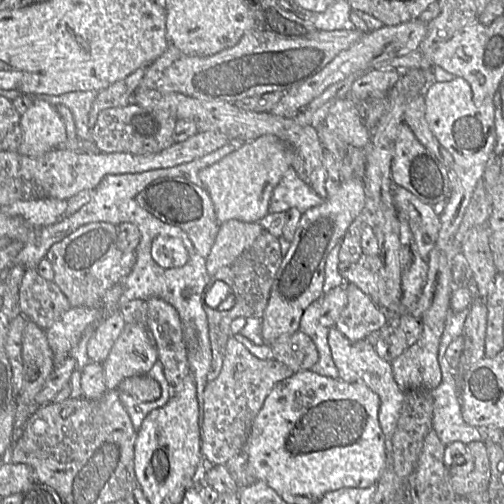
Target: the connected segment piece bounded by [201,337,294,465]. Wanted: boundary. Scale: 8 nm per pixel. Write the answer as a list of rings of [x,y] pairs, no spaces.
[[[230,337],[218,377],[208,382],[203,392],[201,453],[209,465],[226,464],[243,452],[254,419],[266,397],[280,381],[294,374],[289,367],[275,360],[261,360]]]

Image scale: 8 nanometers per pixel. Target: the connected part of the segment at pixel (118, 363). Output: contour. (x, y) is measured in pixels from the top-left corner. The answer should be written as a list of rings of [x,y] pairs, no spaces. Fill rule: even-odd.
[[[126,325],[102,362],[107,389],[119,389],[125,379],[147,374],[157,361],[158,352],[147,326]]]

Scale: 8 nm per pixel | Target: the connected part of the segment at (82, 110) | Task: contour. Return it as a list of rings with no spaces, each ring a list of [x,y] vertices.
[[[74,91],[61,95],[29,95],[32,99],[41,99],[52,106],[63,105],[67,107],[75,122],[76,137],[80,140],[90,140],[89,113],[93,101],[97,96],[96,91]]]

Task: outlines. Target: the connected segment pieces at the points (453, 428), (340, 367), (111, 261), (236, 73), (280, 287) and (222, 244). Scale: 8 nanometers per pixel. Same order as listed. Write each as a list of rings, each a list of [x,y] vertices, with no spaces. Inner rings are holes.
[[[443,367],[441,383],[432,389],[431,393],[434,400],[433,430],[444,445],[454,442],[469,444],[471,442],[483,441],[482,429],[470,426],[463,419],[455,373],[451,373],[448,368]]]
[[[336,327],[330,328],[328,344],[333,362],[339,373],[338,378],[347,383],[364,384],[379,396],[378,421],[386,441],[390,441],[397,428],[405,395],[408,393],[403,391],[395,382],[392,363],[380,358],[374,346],[364,339],[351,341]]]
[[[95,222],[81,226],[75,232],[55,243],[48,250],[47,259],[53,268],[53,282],[60,288],[72,307],[96,307],[108,289],[131,272],[135,252],[123,252],[117,246],[117,226]]]
[[[268,29],[248,30],[233,47],[210,56],[186,55],[173,45],[147,66],[140,88],[181,93],[205,101],[237,100],[274,91],[288,91],[318,74],[341,51],[348,49],[365,33],[353,30],[317,31],[312,37],[285,37]]]
[[[363,179],[343,180],[335,193],[318,206],[302,213],[289,249],[275,275],[262,320],[262,337],[269,345],[283,335],[299,331],[305,309],[324,295],[325,264],[328,255],[342,239],[349,225],[359,217],[365,204]]]
[[[231,219],[220,223],[215,242],[206,259],[206,269],[213,276],[224,266],[231,264],[262,234],[264,228],[258,222]]]

